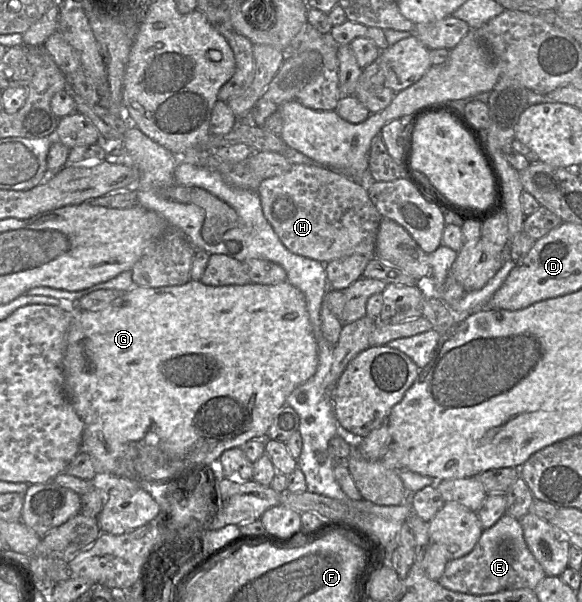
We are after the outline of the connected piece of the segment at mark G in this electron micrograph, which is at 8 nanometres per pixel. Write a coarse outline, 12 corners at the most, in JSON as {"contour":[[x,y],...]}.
{"contour":[[133,286],[72,315],[99,472],[184,479],[317,367],[305,295]]}

